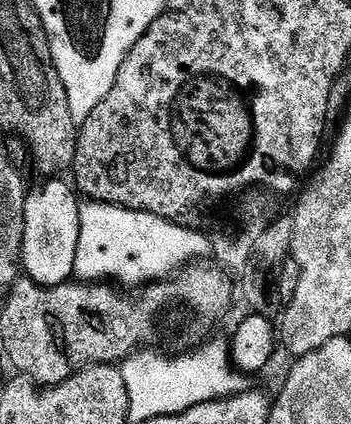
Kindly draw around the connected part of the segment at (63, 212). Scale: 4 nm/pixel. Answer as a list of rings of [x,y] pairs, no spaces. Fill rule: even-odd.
[[[48,178],[41,181],[40,185],[34,185],[27,191],[25,199],[22,201],[22,238],[21,238],[21,269],[26,271],[31,266],[54,266],[58,262],[61,266],[58,270],[50,268],[46,270],[34,270],[31,272],[29,279],[41,286],[52,287],[60,283],[67,282],[71,279],[71,267],[74,261],[74,250],[76,248],[77,235],[77,211],[79,209],[79,199],[76,200],[71,188],[60,178]]]

